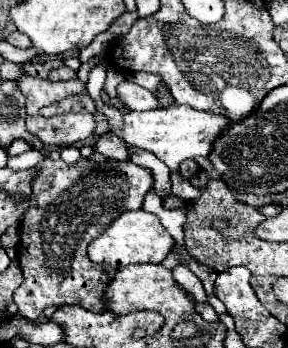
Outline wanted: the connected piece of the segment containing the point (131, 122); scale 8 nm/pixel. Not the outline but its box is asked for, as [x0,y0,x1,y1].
[112,104,230,202]

